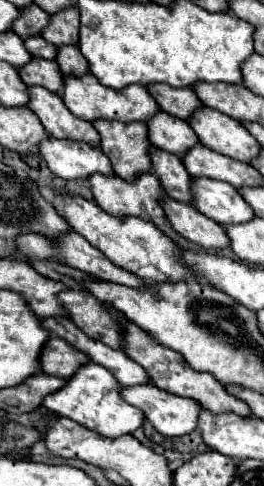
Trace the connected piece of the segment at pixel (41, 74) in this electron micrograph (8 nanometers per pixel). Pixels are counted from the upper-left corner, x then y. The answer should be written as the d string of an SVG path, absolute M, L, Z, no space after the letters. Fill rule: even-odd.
M32 57L26 65L18 67L18 75L26 85L40 85L48 91L58 93L62 89L62 73L56 65L56 61Z

